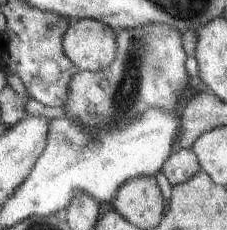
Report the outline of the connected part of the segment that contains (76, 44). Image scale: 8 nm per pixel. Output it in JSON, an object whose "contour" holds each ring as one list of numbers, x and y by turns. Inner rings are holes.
{"contour":[[94,19,71,22,63,41,66,56,80,71,108,69,117,57,117,32]]}

